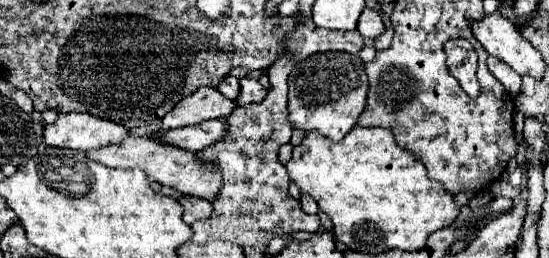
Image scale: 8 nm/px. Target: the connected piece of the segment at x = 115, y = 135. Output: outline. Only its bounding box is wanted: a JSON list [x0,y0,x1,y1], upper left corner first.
[44,112,128,150]

